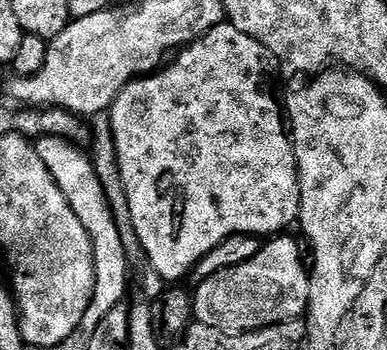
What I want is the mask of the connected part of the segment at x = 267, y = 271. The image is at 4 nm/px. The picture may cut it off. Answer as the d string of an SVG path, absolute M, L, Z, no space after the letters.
M276 236L265 241L258 256L230 268L214 272L194 290L194 318L210 328L222 328L231 334L250 332L299 318L308 308L309 267L298 252L296 238Z

